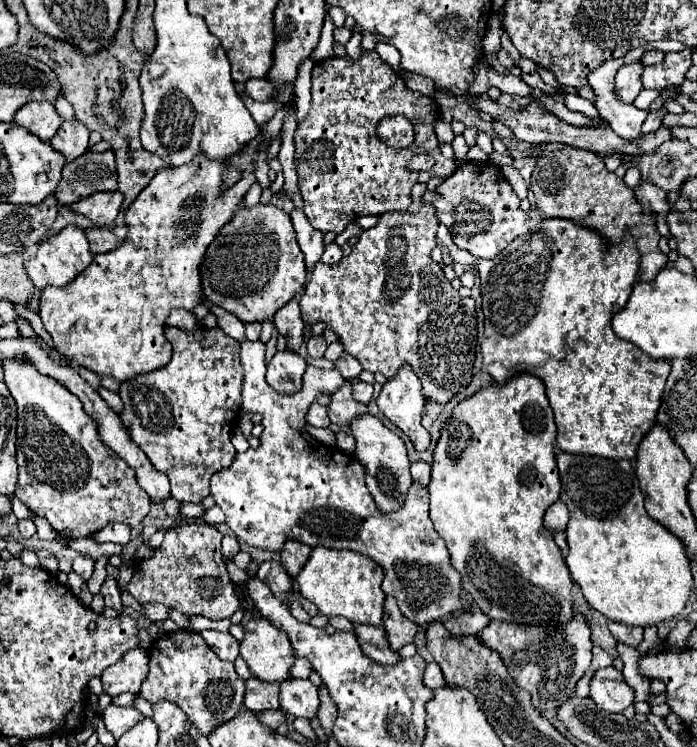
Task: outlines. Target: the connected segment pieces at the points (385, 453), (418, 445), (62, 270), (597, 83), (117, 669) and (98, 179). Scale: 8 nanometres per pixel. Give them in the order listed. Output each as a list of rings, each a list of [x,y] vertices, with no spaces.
[[[369,412],[355,416],[349,422],[349,430],[357,442],[355,458],[365,468],[365,480],[367,480],[367,488],[371,496],[375,498],[381,512],[393,512],[395,508],[399,508],[399,504],[407,496],[407,490],[413,482],[409,474],[409,458],[407,458],[407,448],[403,440],[395,432],[385,428],[383,422],[377,416],[371,416]]]
[[[403,364],[397,374],[383,384],[381,394],[377,396],[377,406],[397,428],[401,428],[411,438],[415,450],[423,452],[429,446],[429,432],[421,426],[421,414],[425,406],[421,380],[409,364]]]
[[[67,224],[59,234],[49,236],[37,244],[35,254],[25,260],[25,272],[39,290],[47,286],[67,286],[77,278],[79,272],[83,272],[91,264],[91,260],[93,254],[89,252],[89,242],[85,238],[85,232],[75,224]]]
[[[637,48],[631,50],[627,56],[617,58],[617,60],[607,60],[605,64],[601,64],[599,68],[595,68],[593,72],[587,74],[587,84],[591,86],[591,90],[595,92],[595,108],[599,110],[599,116],[609,124],[609,128],[619,134],[621,138],[627,140],[639,140],[639,130],[643,120],[647,118],[647,110],[639,110],[633,104],[625,104],[619,100],[619,96],[615,96],[615,74],[619,70],[619,66],[627,64],[627,62],[635,62],[641,58],[645,50]]]
[[[135,648],[135,650],[127,652],[127,656],[123,656],[123,660],[109,666],[101,676],[101,682],[103,682],[105,692],[111,698],[119,696],[123,692],[139,694],[141,682],[147,678],[147,674],[149,674],[149,650]]]
[[[111,150],[97,154],[85,152],[77,160],[71,160],[63,166],[61,182],[55,190],[59,206],[71,206],[73,202],[93,194],[117,190],[117,172],[115,156]]]

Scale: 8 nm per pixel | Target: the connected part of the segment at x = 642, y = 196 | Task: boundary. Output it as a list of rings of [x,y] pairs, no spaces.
[[[641,178],[639,186],[633,190],[637,202],[643,206],[643,208],[653,208],[653,214],[661,214],[661,216],[667,216],[667,210],[669,210],[669,202],[665,200],[665,192],[655,186],[651,180],[645,180]]]

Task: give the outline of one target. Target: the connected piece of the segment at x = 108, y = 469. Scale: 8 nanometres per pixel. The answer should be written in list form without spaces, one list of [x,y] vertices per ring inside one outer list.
[[[5,360],[3,372],[5,384],[19,408],[17,410],[19,482],[15,488],[15,498],[21,500],[37,516],[47,518],[53,530],[67,540],[89,538],[99,528],[111,522],[121,522],[131,528],[141,524],[149,512],[151,500],[139,486],[135,470],[101,442],[97,422],[85,414],[81,400],[77,400],[77,396],[71,396],[67,388],[55,384],[55,380],[39,376],[39,372],[35,372],[35,368],[31,368],[29,364],[23,364],[23,360]]]

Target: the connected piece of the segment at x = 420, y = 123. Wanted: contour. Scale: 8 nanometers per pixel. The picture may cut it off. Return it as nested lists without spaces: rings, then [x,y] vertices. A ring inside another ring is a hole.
[[[375,50],[363,52],[359,60],[351,60],[349,56],[333,56],[323,62],[315,62],[313,66],[313,86],[311,86],[311,110],[303,122],[299,122],[295,130],[295,158],[299,160],[299,190],[303,196],[303,212],[307,214],[311,226],[323,234],[335,232],[341,234],[347,224],[355,222],[357,216],[379,216],[389,210],[405,210],[411,204],[411,188],[417,182],[429,182],[431,178],[447,178],[457,164],[453,160],[443,158],[437,148],[437,136],[433,130],[439,108],[433,98],[413,92],[405,86],[399,74],[385,64]],[[389,114],[403,114],[415,126],[415,140],[407,150],[393,150],[385,146],[375,136],[375,124]],[[427,152],[435,158],[435,166],[429,172],[409,172],[407,164],[415,154]]]

